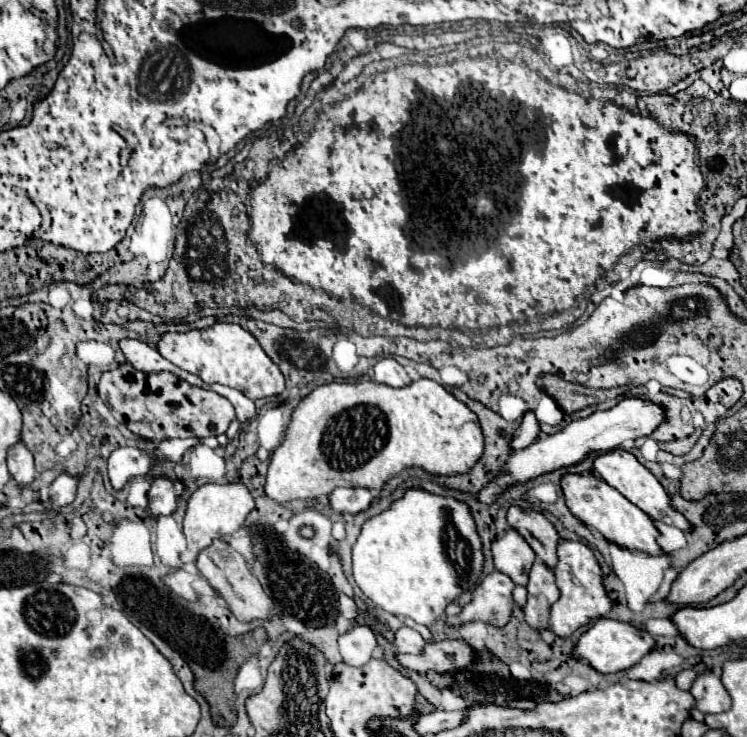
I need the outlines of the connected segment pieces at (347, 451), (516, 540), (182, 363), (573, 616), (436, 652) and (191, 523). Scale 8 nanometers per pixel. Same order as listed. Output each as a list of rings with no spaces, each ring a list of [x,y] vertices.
[[[419,378],[411,386],[391,388],[379,382],[331,382],[317,386],[293,410],[283,444],[271,454],[265,492],[279,504],[329,496],[333,488],[367,488],[379,494],[405,468],[421,468],[433,476],[467,474],[483,454],[483,434],[477,416],[441,384]]]
[[[511,528],[505,530],[505,534],[501,534],[493,542],[491,552],[493,552],[493,562],[495,562],[497,572],[511,576],[511,580],[515,584],[527,586],[529,572],[535,562],[535,552],[523,540],[523,536],[519,536],[519,532],[515,532]]]
[[[217,322],[207,330],[191,330],[183,334],[167,332],[161,336],[157,350],[163,358],[173,362],[181,370],[197,374],[205,384],[217,382],[223,386],[231,386],[235,390],[241,390],[251,400],[279,396],[285,390],[285,378],[281,370],[263,352],[251,332],[243,330],[239,324]]]
[[[561,542],[557,546],[559,562],[555,566],[555,582],[561,592],[559,600],[551,606],[551,630],[559,638],[571,636],[577,628],[587,626],[593,618],[603,618],[603,612],[611,610],[611,600],[605,594],[601,582],[601,568],[593,552],[581,542]]]
[[[441,640],[425,644],[425,652],[421,656],[399,654],[399,662],[419,674],[437,672],[449,674],[453,670],[463,670],[473,664],[477,652],[465,640]]]
[[[231,482],[231,484],[203,484],[201,488],[197,488],[193,492],[193,496],[189,498],[187,504],[187,514],[183,520],[183,532],[185,532],[185,540],[187,540],[187,550],[181,556],[183,564],[193,564],[197,560],[197,554],[207,548],[215,538],[227,536],[237,532],[247,514],[255,508],[255,502],[249,494],[249,490],[239,484],[239,482]]]

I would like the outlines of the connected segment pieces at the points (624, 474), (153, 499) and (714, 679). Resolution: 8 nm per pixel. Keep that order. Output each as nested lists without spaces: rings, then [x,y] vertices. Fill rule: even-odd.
[[[617,448],[615,452],[607,452],[605,456],[597,456],[595,458],[595,474],[601,480],[605,480],[609,486],[617,488],[627,500],[631,500],[635,506],[639,506],[643,512],[647,512],[653,520],[659,520],[659,522],[669,524],[669,526],[677,526],[683,532],[693,530],[691,522],[671,506],[671,498],[665,492],[665,488],[659,484],[659,480],[643,464],[639,464],[633,454]]]
[[[157,478],[151,484],[149,490],[149,518],[159,518],[163,514],[173,514],[177,508],[177,498],[175,498],[175,482]]]
[[[713,672],[699,674],[691,686],[691,696],[695,698],[695,706],[703,714],[721,714],[731,708],[731,696],[721,684],[721,678]]]

